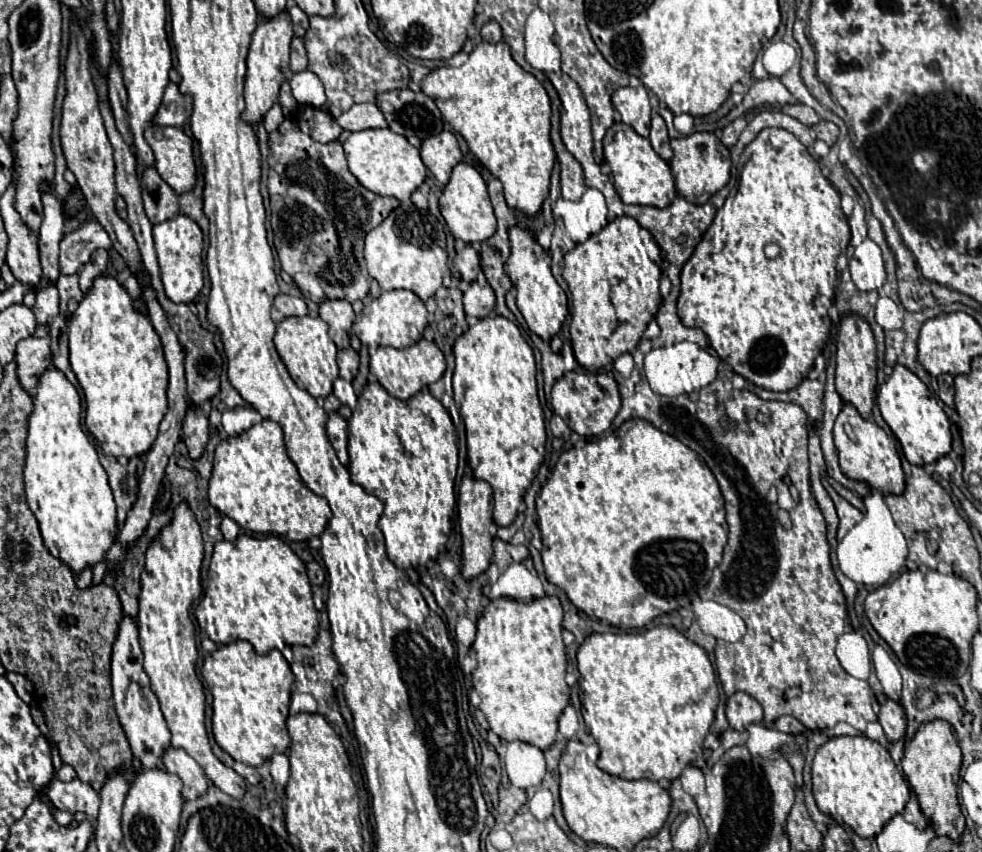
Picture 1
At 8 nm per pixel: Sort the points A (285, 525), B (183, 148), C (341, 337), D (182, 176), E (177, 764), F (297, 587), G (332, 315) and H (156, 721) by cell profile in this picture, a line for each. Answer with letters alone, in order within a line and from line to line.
A
B D
C G
E
F
H

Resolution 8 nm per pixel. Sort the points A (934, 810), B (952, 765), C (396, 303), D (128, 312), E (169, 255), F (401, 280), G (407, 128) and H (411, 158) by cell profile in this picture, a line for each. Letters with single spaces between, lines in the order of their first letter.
A B
C
D
E
F
G
H

